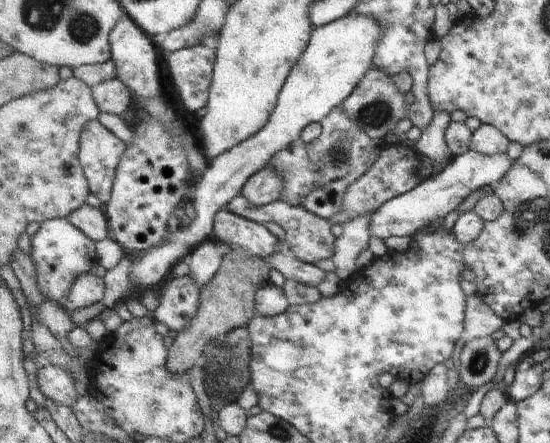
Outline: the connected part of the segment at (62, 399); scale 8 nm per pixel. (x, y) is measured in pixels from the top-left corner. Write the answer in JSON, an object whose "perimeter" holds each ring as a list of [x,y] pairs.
{"perimeter":[[[43,364],[38,369],[36,378],[38,388],[46,399],[67,407],[77,401],[79,395],[77,395],[73,379],[59,367]]]}

